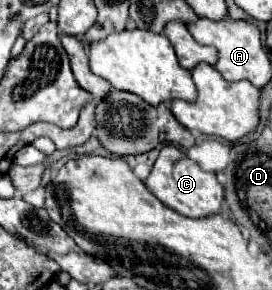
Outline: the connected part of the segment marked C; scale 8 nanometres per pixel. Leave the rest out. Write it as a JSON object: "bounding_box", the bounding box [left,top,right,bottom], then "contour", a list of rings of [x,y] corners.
{"bounding_box":[146,146,224,218],"contour":[[[164,146],[160,150],[160,154],[152,166],[152,172],[146,178],[146,188],[160,202],[164,202],[164,206],[168,206],[188,218],[204,218],[210,214],[218,214],[222,200],[224,200],[224,188],[216,180],[216,174],[202,170],[194,160],[190,160],[176,146]]]}

